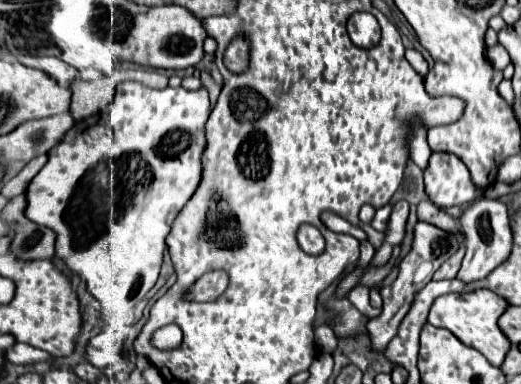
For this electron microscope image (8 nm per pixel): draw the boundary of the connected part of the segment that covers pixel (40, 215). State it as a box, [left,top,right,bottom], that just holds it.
[25,82,211,368]

